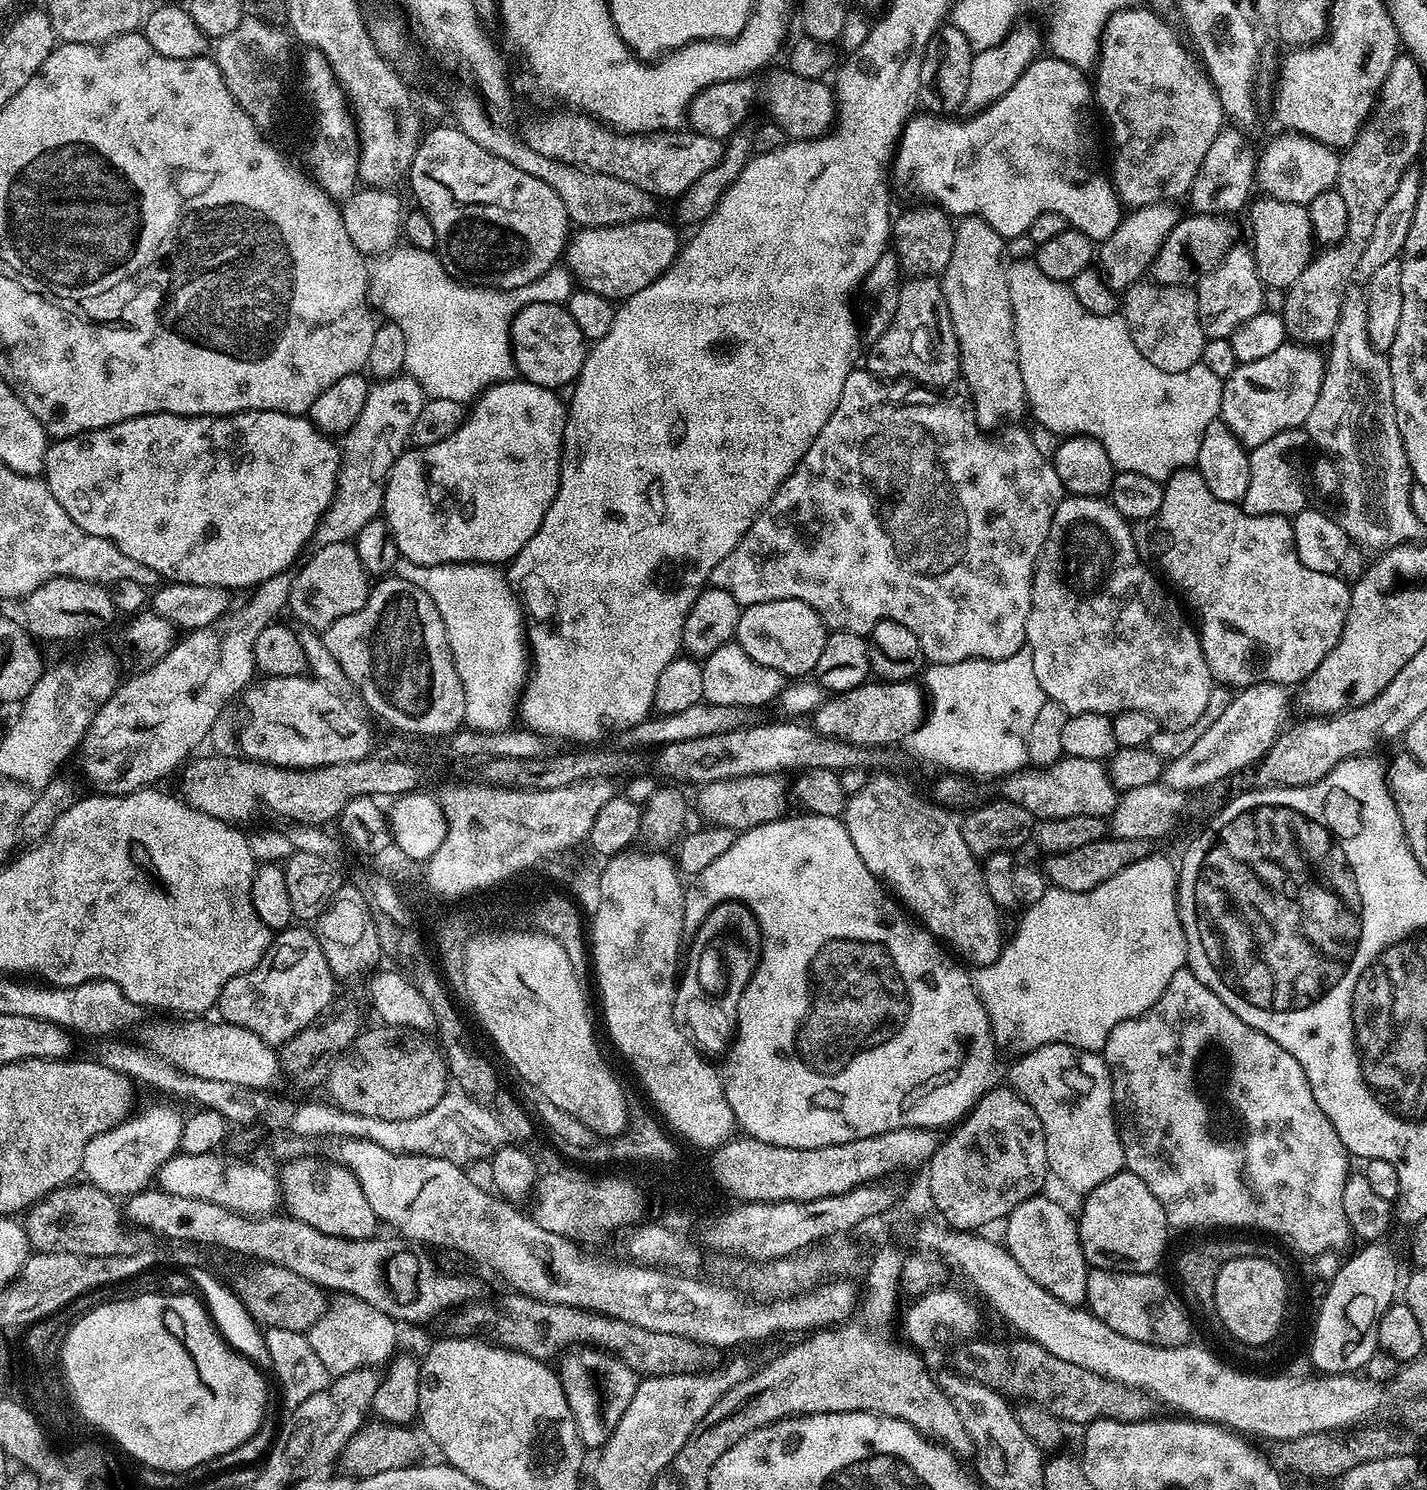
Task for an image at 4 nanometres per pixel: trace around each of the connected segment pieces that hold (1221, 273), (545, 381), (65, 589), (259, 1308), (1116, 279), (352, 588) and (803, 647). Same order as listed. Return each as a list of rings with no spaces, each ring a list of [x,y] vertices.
[[[1233,246],[1224,255],[1224,262],[1213,272],[1205,272],[1195,285],[1198,322],[1205,337],[1210,340],[1227,340],[1250,318],[1262,311],[1266,285],[1256,267],[1256,258],[1251,247]]]
[[[534,302],[521,308],[512,318],[510,341],[517,373],[529,384],[553,390],[575,381],[589,353],[582,330],[578,330],[564,304]]]
[[[59,576],[48,580],[38,590],[23,597],[19,619],[22,627],[37,641],[76,640],[79,636],[88,636],[91,632],[100,632],[112,619],[118,616],[112,593],[105,585],[91,584],[85,580],[71,580],[68,576]]]
[[[259,1263],[256,1267],[242,1269],[236,1276],[234,1289],[259,1325],[307,1333],[311,1325],[329,1310],[329,1293],[314,1282],[299,1277],[281,1265]]]
[[[1170,202],[1148,204],[1146,207],[1131,209],[1121,217],[1116,225],[1114,234],[1101,243],[1098,258],[1105,277],[1111,287],[1122,292],[1130,285],[1137,283],[1151,269],[1153,258],[1157,256],[1162,242],[1168,237],[1170,230],[1174,228],[1180,219],[1180,213]]]
[[[341,542],[328,544],[324,548],[316,548],[308,561],[303,561],[304,569],[292,576],[292,589],[288,595],[288,608],[297,616],[299,623],[306,628],[323,630],[338,622],[338,618],[346,618],[346,614],[354,614],[354,610],[362,610],[370,591],[370,573],[364,569],[362,558],[358,558],[355,543]]]
[[[771,600],[747,605],[741,611],[734,640],[754,662],[762,662],[762,666],[770,666],[770,670],[778,670],[786,678],[804,678],[807,672],[815,673],[828,633],[824,619],[806,602]]]

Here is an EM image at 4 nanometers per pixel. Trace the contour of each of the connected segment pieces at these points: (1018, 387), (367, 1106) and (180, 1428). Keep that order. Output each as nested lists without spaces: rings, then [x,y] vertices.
[[[980,216],[963,217],[954,231],[956,237],[950,250],[950,262],[942,273],[942,287],[960,347],[959,375],[964,376],[968,383],[966,388],[981,429],[999,429],[1000,420],[1016,422],[1026,412],[1024,387],[1016,357],[1014,318],[1008,302],[1009,265],[1004,264],[1006,240]]]
[[[376,1024],[376,1027],[367,1027],[358,1033],[353,1043],[345,1049],[340,1055],[335,1058],[328,1069],[328,1075],[324,1081],[324,1088],[327,1088],[327,1097],[329,1101],[348,1112],[354,1114],[360,1114],[362,1116],[370,1116],[372,1118],[382,1118],[384,1120],[408,1120],[408,1118],[414,1118],[414,1116],[420,1116],[424,1112],[428,1112],[438,1100],[443,1098],[443,1096],[448,1091],[448,1085],[450,1082],[449,1071],[447,1069],[447,1062],[443,1051],[439,1048],[439,1045],[433,1040],[433,1042],[428,1038],[429,1035],[423,1034],[421,1031],[416,1031],[414,1029],[402,1029],[399,1026],[388,1026],[383,1024]]]
[[[153,1295],[130,1298],[124,1301],[110,1301],[90,1307],[88,1313],[80,1321],[73,1323],[64,1333],[63,1344],[60,1345],[58,1358],[60,1368],[64,1371],[63,1383],[66,1385],[66,1396],[80,1416],[92,1428],[105,1432],[120,1448],[125,1448],[136,1460],[157,1468],[160,1472],[188,1472],[199,1464],[207,1465],[214,1458],[234,1450],[234,1446],[242,1446],[246,1438],[258,1430],[258,1426],[266,1419],[264,1412],[268,1408],[268,1384],[264,1381],[265,1373],[257,1368],[246,1357],[231,1348],[216,1331],[204,1304],[195,1295],[163,1296]]]

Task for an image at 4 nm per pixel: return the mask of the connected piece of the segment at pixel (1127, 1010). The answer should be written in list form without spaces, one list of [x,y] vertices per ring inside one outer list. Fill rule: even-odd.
[[[1148,854],[1141,860],[1136,860],[1126,866],[1120,873],[1114,874],[1108,881],[1102,882],[1089,892],[1071,892],[1065,888],[1045,887],[1045,892],[1025,910],[1016,924],[1016,929],[1007,937],[1004,949],[998,958],[989,964],[981,964],[971,969],[972,986],[988,1016],[996,1016],[996,1024],[1000,1024],[1000,1016],[1004,1020],[1012,1020],[1012,1028],[1020,1028],[1020,1036],[1028,1040],[1028,1044],[1069,1044],[1087,1052],[1103,1053],[1106,1042],[1110,1038],[1110,1030],[1127,1020],[1135,1020],[1137,1016],[1150,1010],[1158,998],[1166,990],[1166,986],[1174,978],[1179,968],[1186,964],[1186,945],[1184,942],[1184,928],[1180,925],[1180,912],[1176,909],[1176,882],[1178,868],[1164,856]],[[1104,1016],[1116,1016],[1112,1024],[1104,1020]]]

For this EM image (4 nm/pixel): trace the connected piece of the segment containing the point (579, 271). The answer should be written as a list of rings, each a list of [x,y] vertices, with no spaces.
[[[641,218],[629,220],[627,224],[612,224],[608,228],[581,227],[576,230],[580,232],[573,231],[562,256],[573,281],[580,288],[620,302],[645,288],[649,280],[659,278],[676,260],[682,240],[676,237],[670,225],[656,219]]]

